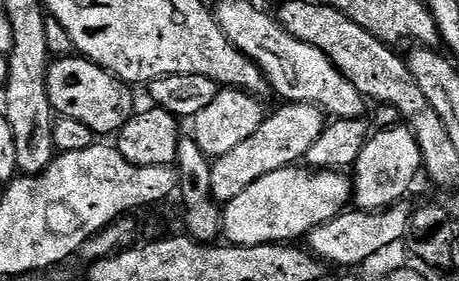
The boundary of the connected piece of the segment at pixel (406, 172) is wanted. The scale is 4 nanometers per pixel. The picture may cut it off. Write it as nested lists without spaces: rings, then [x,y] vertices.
[[[401,123],[391,129],[375,132],[352,167],[353,204],[367,213],[377,213],[397,205],[413,187],[418,173],[420,177],[422,172],[420,143],[416,143],[414,132],[409,127]]]

